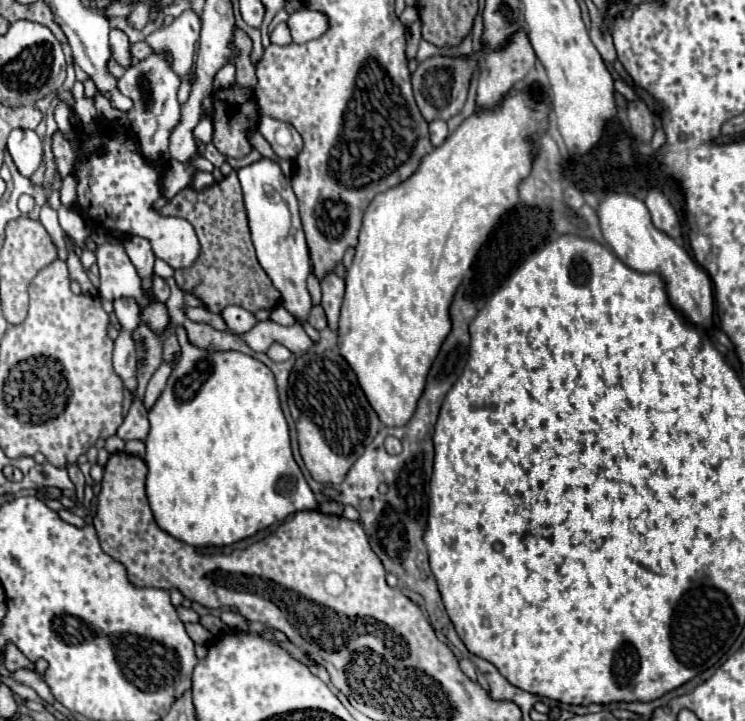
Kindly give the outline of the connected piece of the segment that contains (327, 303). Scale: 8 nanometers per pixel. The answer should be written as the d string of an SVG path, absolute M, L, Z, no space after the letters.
M329 273L329 275L321 281L321 289L323 289L323 301L321 301L321 305L323 305L325 313L327 313L329 329L337 331L345 283L343 283L343 279L339 279L335 273Z

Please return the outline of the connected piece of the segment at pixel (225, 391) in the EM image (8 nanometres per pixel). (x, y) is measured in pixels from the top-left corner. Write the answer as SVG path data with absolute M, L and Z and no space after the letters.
M177 329L177 337L181 343L181 359L175 363L169 379L167 379L167 387L161 393L161 397L157 399L157 403L153 405L153 409L149 411L149 423L151 423L151 431L149 431L149 439L145 441L147 445L147 453L145 453L145 463L149 467L149 475L147 475L147 497L149 497L149 505L151 511L155 515L157 525L167 531L169 535L193 545L193 547L223 547L223 545L231 545L235 541L241 541L245 537L255 535L261 529L267 529L269 525L283 521L287 515L295 513L295 511L305 511L305 509L315 509L317 501L315 495L311 491L311 487L307 485L299 465L293 459L291 453L291 441L289 441L289 427L287 427L287 419L283 415L281 409L281 401L279 401L279 393L277 393L277 383L275 377L271 373L271 369L261 363L259 359L245 355L241 351L209 351L209 349L199 349L193 347L185 335L181 337L181 329Z

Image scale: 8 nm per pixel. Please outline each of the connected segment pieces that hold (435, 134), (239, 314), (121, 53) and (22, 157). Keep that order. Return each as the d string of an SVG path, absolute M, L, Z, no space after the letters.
M443 119L431 121L431 123L429 123L429 133L431 133L431 143L433 143L433 147L439 147L439 145L447 139L447 135L449 135L447 123L445 123Z
M231 305L231 307L225 307L225 311L221 315L233 333L249 331L249 313L245 309Z
M111 29L109 31L109 47L111 47L111 55L123 65L129 67L131 65L131 55L129 55L129 39L121 29Z
M13 129L7 139L7 149L23 177L31 177L41 163L43 143L31 129Z

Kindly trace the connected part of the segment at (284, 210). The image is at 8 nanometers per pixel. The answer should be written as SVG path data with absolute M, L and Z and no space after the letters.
M261 157L259 161L237 169L237 177L241 181L245 197L249 231L257 251L257 261L269 275L275 289L281 293L283 299L281 305L295 317L295 323L303 325L309 319L309 311L313 307L307 291L307 277L311 273L311 263L305 233L297 211L297 199L289 187L289 179L283 175L281 167L269 157Z

